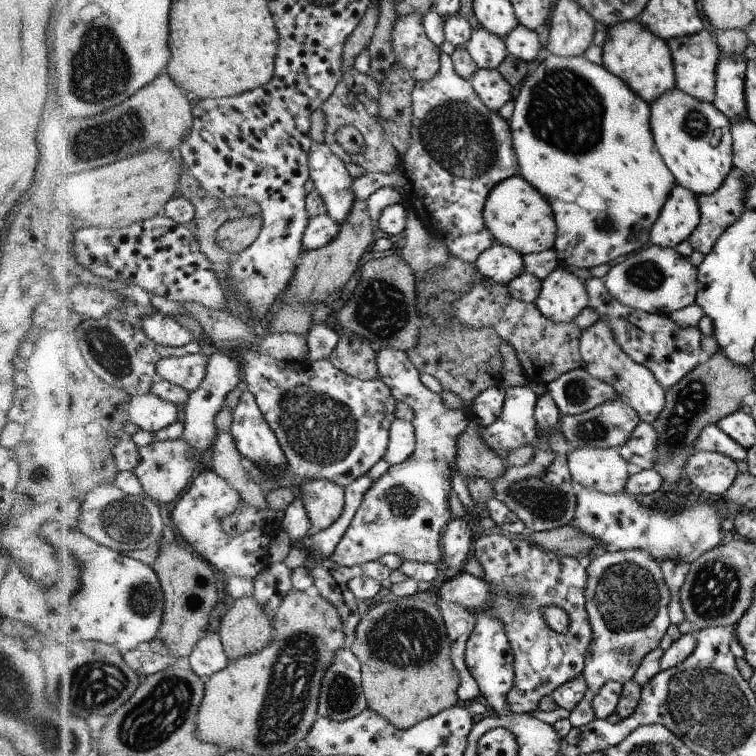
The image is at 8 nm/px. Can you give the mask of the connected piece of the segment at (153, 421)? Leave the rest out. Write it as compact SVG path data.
M153 392L132 397L128 402L130 421L148 432L158 433L174 426L178 421L178 404L163 399Z

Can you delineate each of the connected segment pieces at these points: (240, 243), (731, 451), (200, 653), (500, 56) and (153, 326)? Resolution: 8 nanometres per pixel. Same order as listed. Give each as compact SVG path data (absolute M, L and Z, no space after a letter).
M244 216L231 220L221 226L218 232L220 246L231 253L243 253L260 238L263 233L265 218L263 216Z
M718 425L707 426L700 433L699 444L692 446L690 450L696 450L696 453L698 451L721 452L730 458L736 459L736 462L739 460L745 461L748 454L744 446L740 446L740 444L732 440L725 432L722 432Z
M206 633L191 656L192 668L207 683L218 672L230 666L230 658L224 650L219 633Z
M480 26L472 30L470 40L464 47L479 69L496 70L507 57L505 39Z
M156 313L144 318L143 329L162 346L180 348L194 342L194 332L188 326L164 314Z

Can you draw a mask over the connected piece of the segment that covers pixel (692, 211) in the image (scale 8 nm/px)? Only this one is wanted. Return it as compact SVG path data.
M676 184L650 230L650 242L675 249L691 237L701 220L698 196L687 187Z

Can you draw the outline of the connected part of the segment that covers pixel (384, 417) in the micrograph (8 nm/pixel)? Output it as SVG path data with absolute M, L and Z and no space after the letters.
M241 344L231 346L239 350L240 362L244 364L244 374L246 374L244 388L256 395L268 422L279 435L288 457L290 472L297 476L294 478L293 485L295 498L285 511L283 529L290 534L293 541L307 538L313 529L305 508L304 494L300 493L305 489L302 484L306 484L308 480L328 480L346 488L354 480L366 476L370 468L373 468L374 464L380 462L387 454L391 425L396 420L397 399L382 379L364 381L352 377L341 371L339 367L332 366L328 359L312 362L279 361L271 355L263 355L258 350L242 347Z

